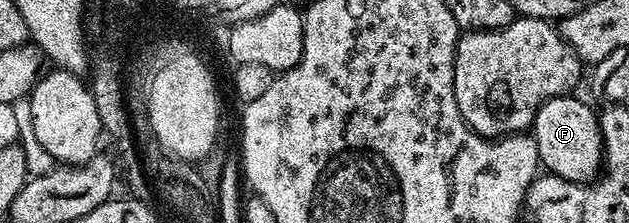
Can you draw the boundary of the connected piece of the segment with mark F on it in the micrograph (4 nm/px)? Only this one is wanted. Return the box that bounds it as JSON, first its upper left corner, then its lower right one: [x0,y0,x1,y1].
[531,94,605,184]

